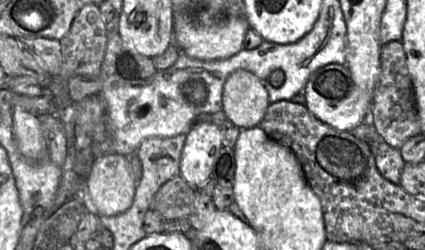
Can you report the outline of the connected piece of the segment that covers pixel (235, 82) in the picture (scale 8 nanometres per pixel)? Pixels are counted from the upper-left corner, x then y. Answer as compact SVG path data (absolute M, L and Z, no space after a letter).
M237 70L225 81L222 111L240 129L259 126L270 104L263 82L252 72Z

